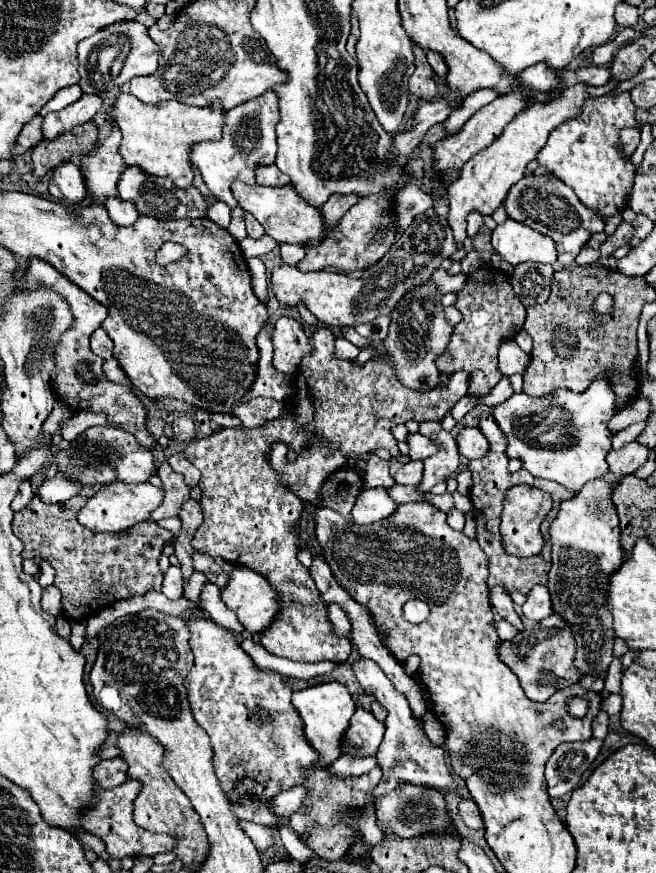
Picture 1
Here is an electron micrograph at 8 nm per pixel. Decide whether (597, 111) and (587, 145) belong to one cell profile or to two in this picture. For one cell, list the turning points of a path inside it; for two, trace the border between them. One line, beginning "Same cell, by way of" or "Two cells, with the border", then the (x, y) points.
Same cell, by way of (591, 128)

